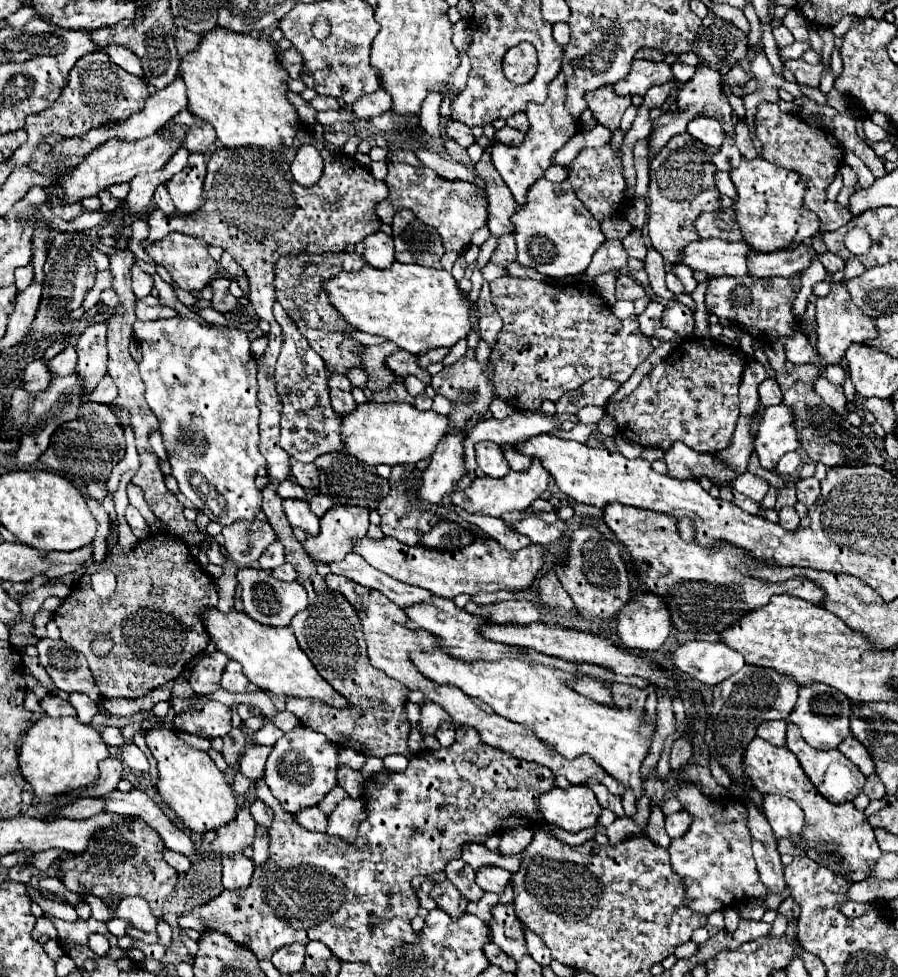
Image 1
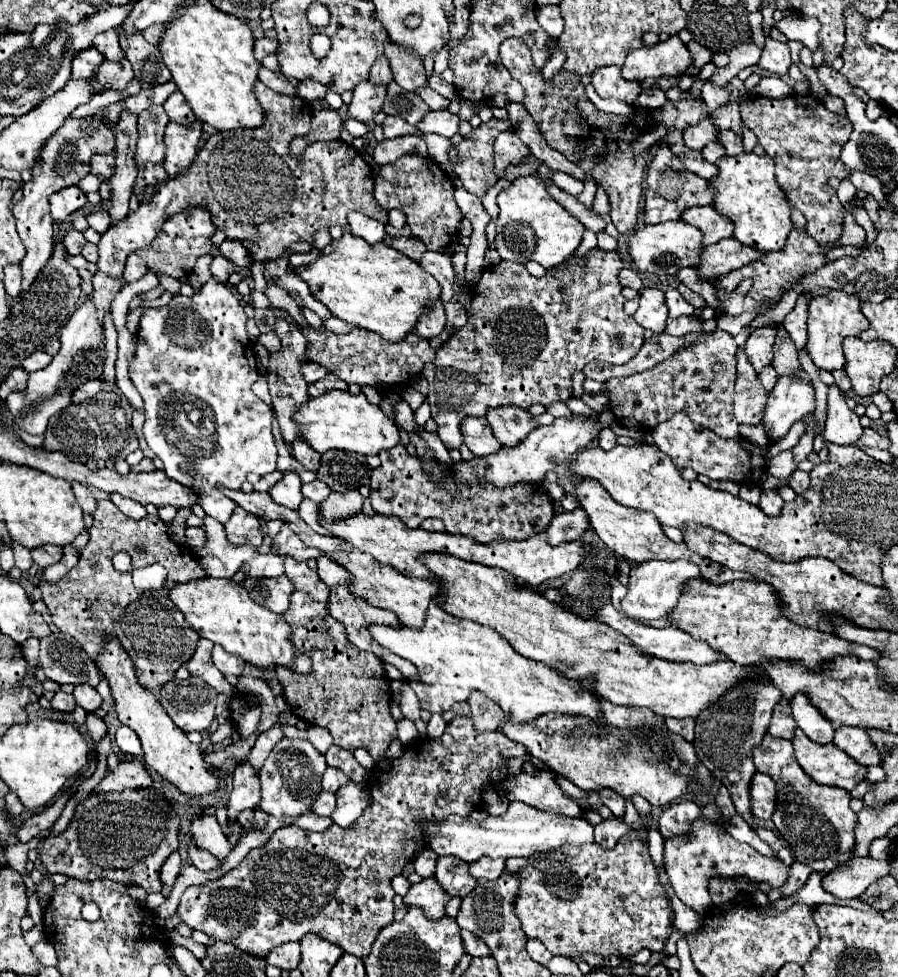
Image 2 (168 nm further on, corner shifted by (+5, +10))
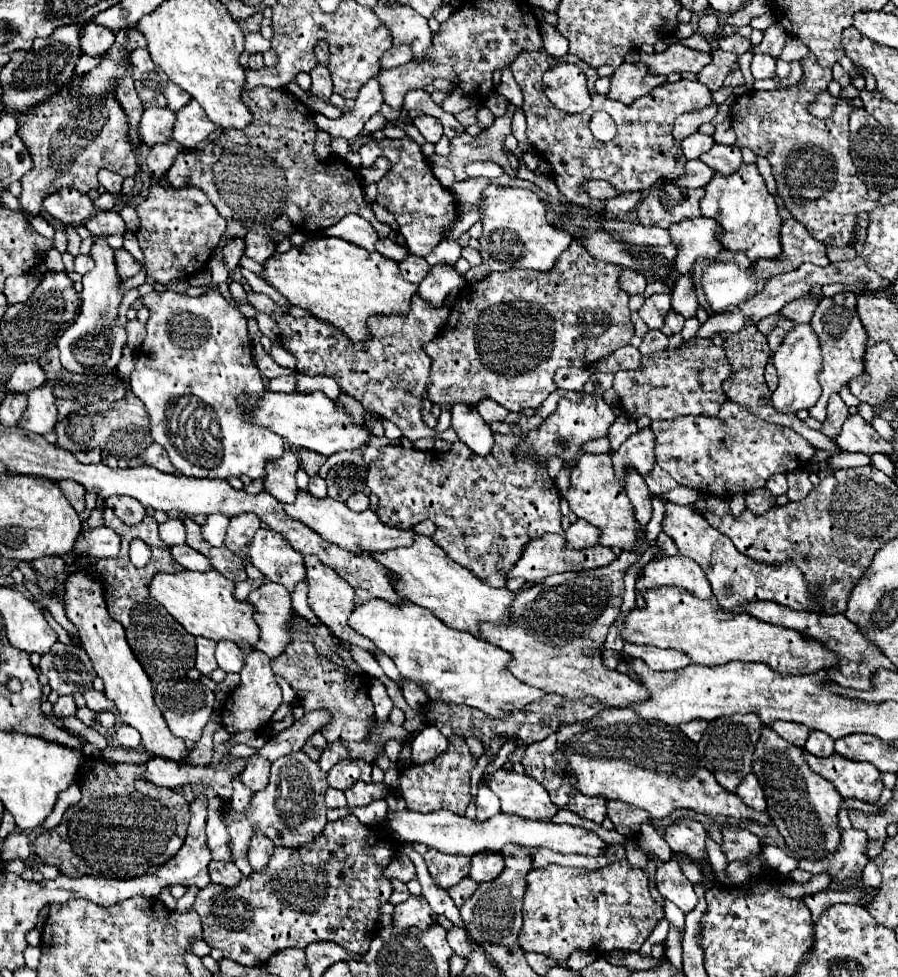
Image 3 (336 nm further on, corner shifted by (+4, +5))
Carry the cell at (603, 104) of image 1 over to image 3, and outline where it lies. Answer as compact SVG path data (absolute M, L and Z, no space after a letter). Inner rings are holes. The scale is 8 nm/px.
M622 63L620 67L614 69L610 75L610 99L622 101L622 103L632 103L642 95L648 95L654 87L662 85L666 77L660 75L650 75L646 65L642 63Z

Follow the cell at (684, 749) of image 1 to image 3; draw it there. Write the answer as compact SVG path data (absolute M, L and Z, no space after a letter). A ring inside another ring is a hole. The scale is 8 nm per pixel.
M690 721L690 723L680 725L682 733L684 733L690 741L694 741L694 743L698 743L698 741L702 739L702 733L704 733L704 729L706 729L706 727L708 727L708 723L706 723L706 721Z

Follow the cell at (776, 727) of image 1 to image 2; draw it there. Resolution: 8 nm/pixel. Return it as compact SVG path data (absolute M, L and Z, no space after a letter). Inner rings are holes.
M779 702L773 710L773 718L771 718L771 724L769 724L769 734L775 736L775 738L785 738L785 740L791 740L793 732L795 732L797 724L795 724L795 718L791 714L791 706L787 702Z

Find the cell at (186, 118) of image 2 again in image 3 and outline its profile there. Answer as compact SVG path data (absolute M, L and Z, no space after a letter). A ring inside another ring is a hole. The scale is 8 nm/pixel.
M172 81L164 89L164 97L168 101L168 109L170 111L180 111L182 107L186 107L192 101L192 97L184 89L180 89L176 83L172 83Z

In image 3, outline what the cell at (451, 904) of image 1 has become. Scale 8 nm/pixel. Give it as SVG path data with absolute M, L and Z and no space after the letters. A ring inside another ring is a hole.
M410 895L404 903L396 905L396 911L392 917L394 917L394 925L400 929L408 929L412 925L420 929L428 929L434 923L436 913L428 905L428 901L424 901L424 897Z

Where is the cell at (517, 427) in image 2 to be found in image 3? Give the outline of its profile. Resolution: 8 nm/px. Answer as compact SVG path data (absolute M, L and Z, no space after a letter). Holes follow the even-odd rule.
M482 401L478 407L476 407L476 411L482 415L482 419L490 425L490 423L502 423L504 419L506 419L506 415L508 415L508 411L502 407L502 405L496 405L494 401Z

